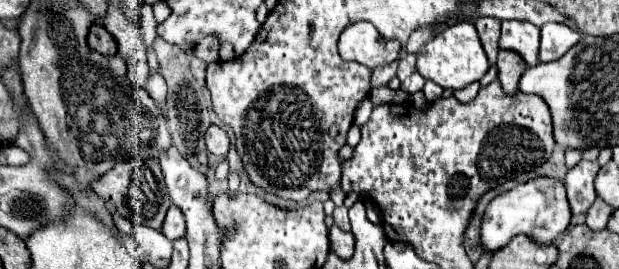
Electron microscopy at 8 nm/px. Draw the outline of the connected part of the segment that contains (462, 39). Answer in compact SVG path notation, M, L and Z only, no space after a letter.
M460 21L444 27L444 31L434 35L428 43L424 43L424 47L420 47L420 51L416 53L416 69L424 79L432 79L440 87L456 91L474 81L480 81L482 75L490 69L490 63L484 55L476 27L470 21Z

